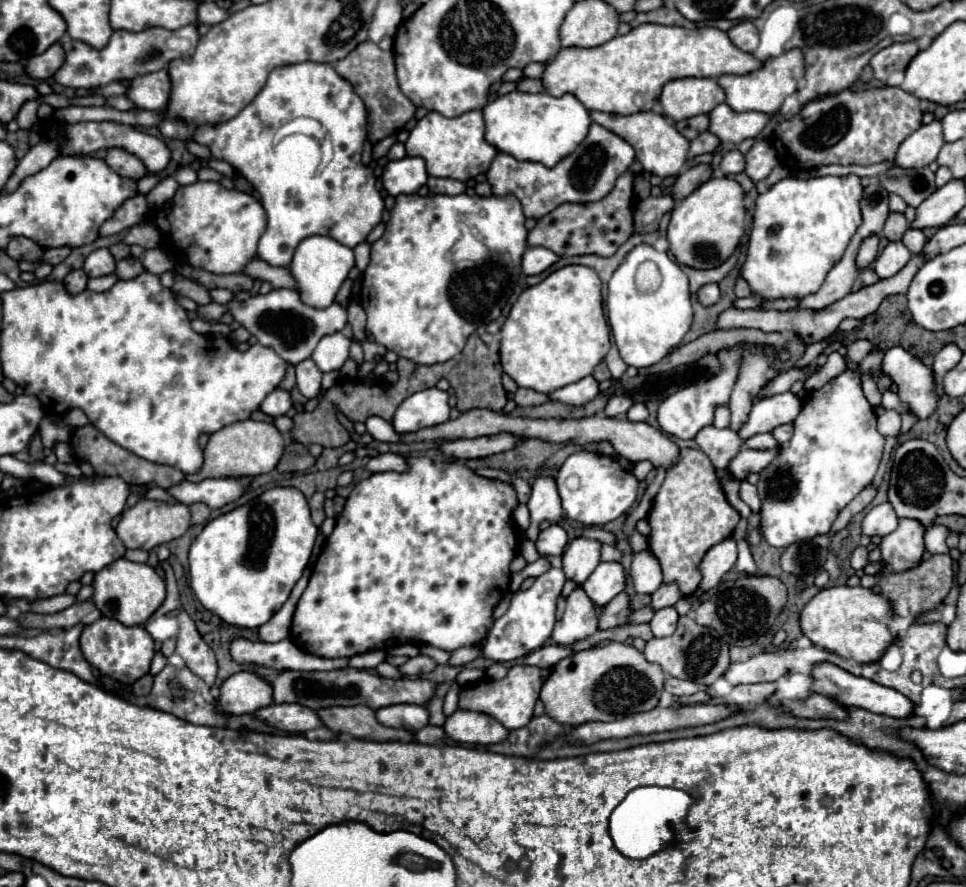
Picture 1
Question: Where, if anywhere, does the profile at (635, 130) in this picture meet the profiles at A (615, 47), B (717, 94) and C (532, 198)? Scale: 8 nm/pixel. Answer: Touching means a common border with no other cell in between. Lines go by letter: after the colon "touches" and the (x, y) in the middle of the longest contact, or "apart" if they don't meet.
A: touches (619, 114)
B: touches (668, 117)
C: touches (618, 135)

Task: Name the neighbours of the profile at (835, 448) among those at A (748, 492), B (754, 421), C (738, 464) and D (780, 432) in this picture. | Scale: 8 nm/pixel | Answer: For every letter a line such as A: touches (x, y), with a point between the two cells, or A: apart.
A: touches (758, 498)
B: touches (799, 413)
C: touches (771, 461)
D: touches (791, 435)

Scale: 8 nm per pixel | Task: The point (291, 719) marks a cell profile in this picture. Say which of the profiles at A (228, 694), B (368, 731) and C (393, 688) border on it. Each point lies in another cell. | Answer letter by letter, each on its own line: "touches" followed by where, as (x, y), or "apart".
A: touches (263, 706)
B: touches (319, 718)
C: touches (297, 704)

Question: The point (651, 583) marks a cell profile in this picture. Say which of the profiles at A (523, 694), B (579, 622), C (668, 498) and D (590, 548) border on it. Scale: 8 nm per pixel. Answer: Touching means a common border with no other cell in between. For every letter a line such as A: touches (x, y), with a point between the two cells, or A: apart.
A: apart
B: apart
C: touches (659, 563)
D: apart

